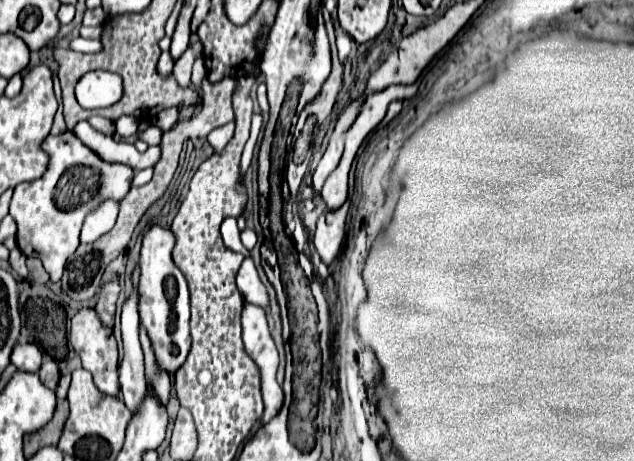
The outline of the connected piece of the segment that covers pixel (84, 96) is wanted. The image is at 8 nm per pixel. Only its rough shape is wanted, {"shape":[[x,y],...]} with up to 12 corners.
{"shape":[[90,70],[76,84],[82,108],[112,106],[122,78]]}

